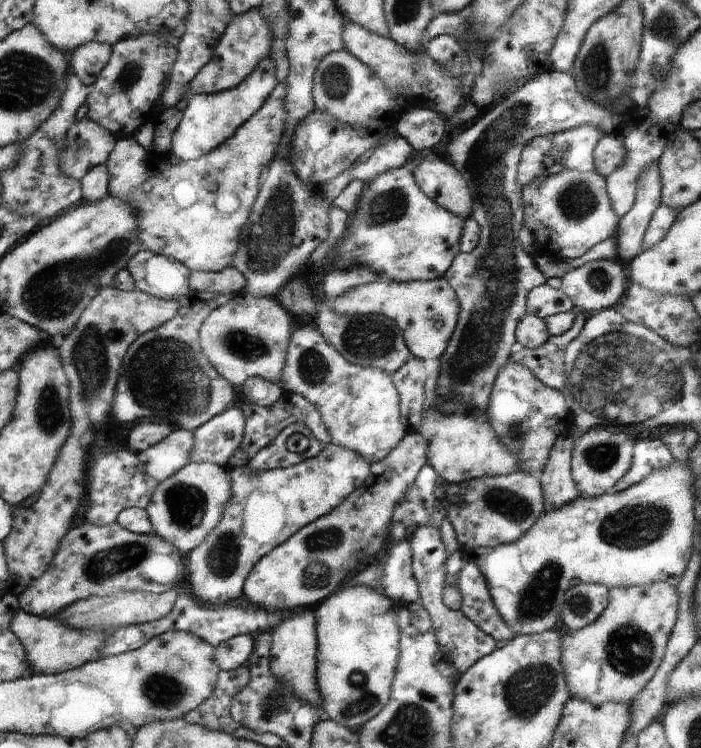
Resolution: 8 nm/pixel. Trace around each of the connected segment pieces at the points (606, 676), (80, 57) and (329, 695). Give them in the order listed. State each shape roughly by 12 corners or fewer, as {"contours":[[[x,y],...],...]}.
{"contours":[[[668,584],[610,588],[562,637],[572,698],[628,705],[678,622]],[[89,42],[71,54],[72,71],[90,88],[109,61],[110,43]],[[336,590],[315,608],[327,718],[360,730],[390,702],[399,603]]]}

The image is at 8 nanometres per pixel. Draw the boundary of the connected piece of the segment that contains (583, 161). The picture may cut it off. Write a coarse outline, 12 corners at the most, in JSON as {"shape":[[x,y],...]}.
{"shape":[[578,127],[555,133],[552,156],[563,169],[595,172],[604,135]]}

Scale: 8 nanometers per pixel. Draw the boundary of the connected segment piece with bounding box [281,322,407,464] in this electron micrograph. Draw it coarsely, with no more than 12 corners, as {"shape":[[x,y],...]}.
{"shape":[[294,328],[281,384],[369,464],[407,434],[391,375]]}

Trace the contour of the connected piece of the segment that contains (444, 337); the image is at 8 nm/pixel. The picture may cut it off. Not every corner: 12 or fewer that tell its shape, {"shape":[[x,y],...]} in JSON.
{"shape":[[444,277],[373,283],[328,302],[382,315],[411,356],[440,359],[458,326]]}

